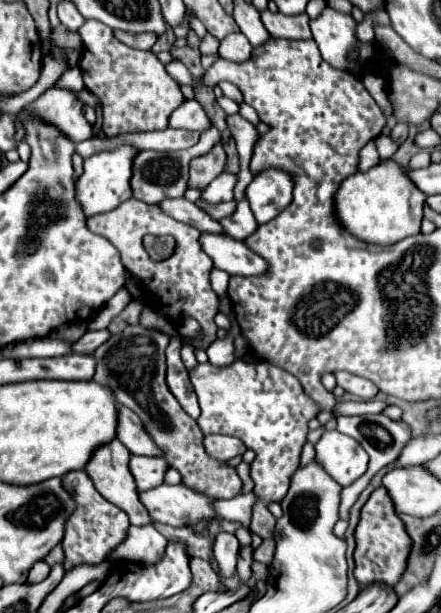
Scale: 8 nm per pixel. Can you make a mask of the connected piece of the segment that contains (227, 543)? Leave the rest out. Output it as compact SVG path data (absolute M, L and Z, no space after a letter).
M219 533L215 547L213 547L213 555L219 567L219 577L227 579L235 575L235 567L237 567L237 553L239 553L239 541L235 535L231 533Z

